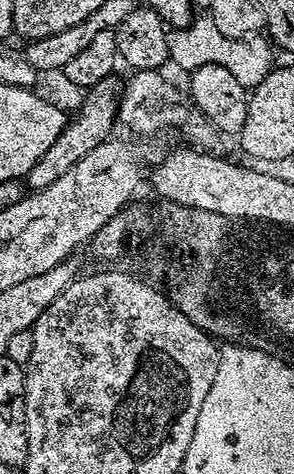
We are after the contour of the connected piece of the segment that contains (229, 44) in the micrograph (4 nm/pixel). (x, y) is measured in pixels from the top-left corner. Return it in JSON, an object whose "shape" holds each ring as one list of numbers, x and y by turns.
{"shape":[[208,16,194,17,189,25,174,29,169,40,172,65,177,65,184,72,192,72,207,64,219,64,246,88,258,86,274,69,273,54,275,50,268,37,250,36,244,39,223,36,223,32,215,28,213,19]]}

